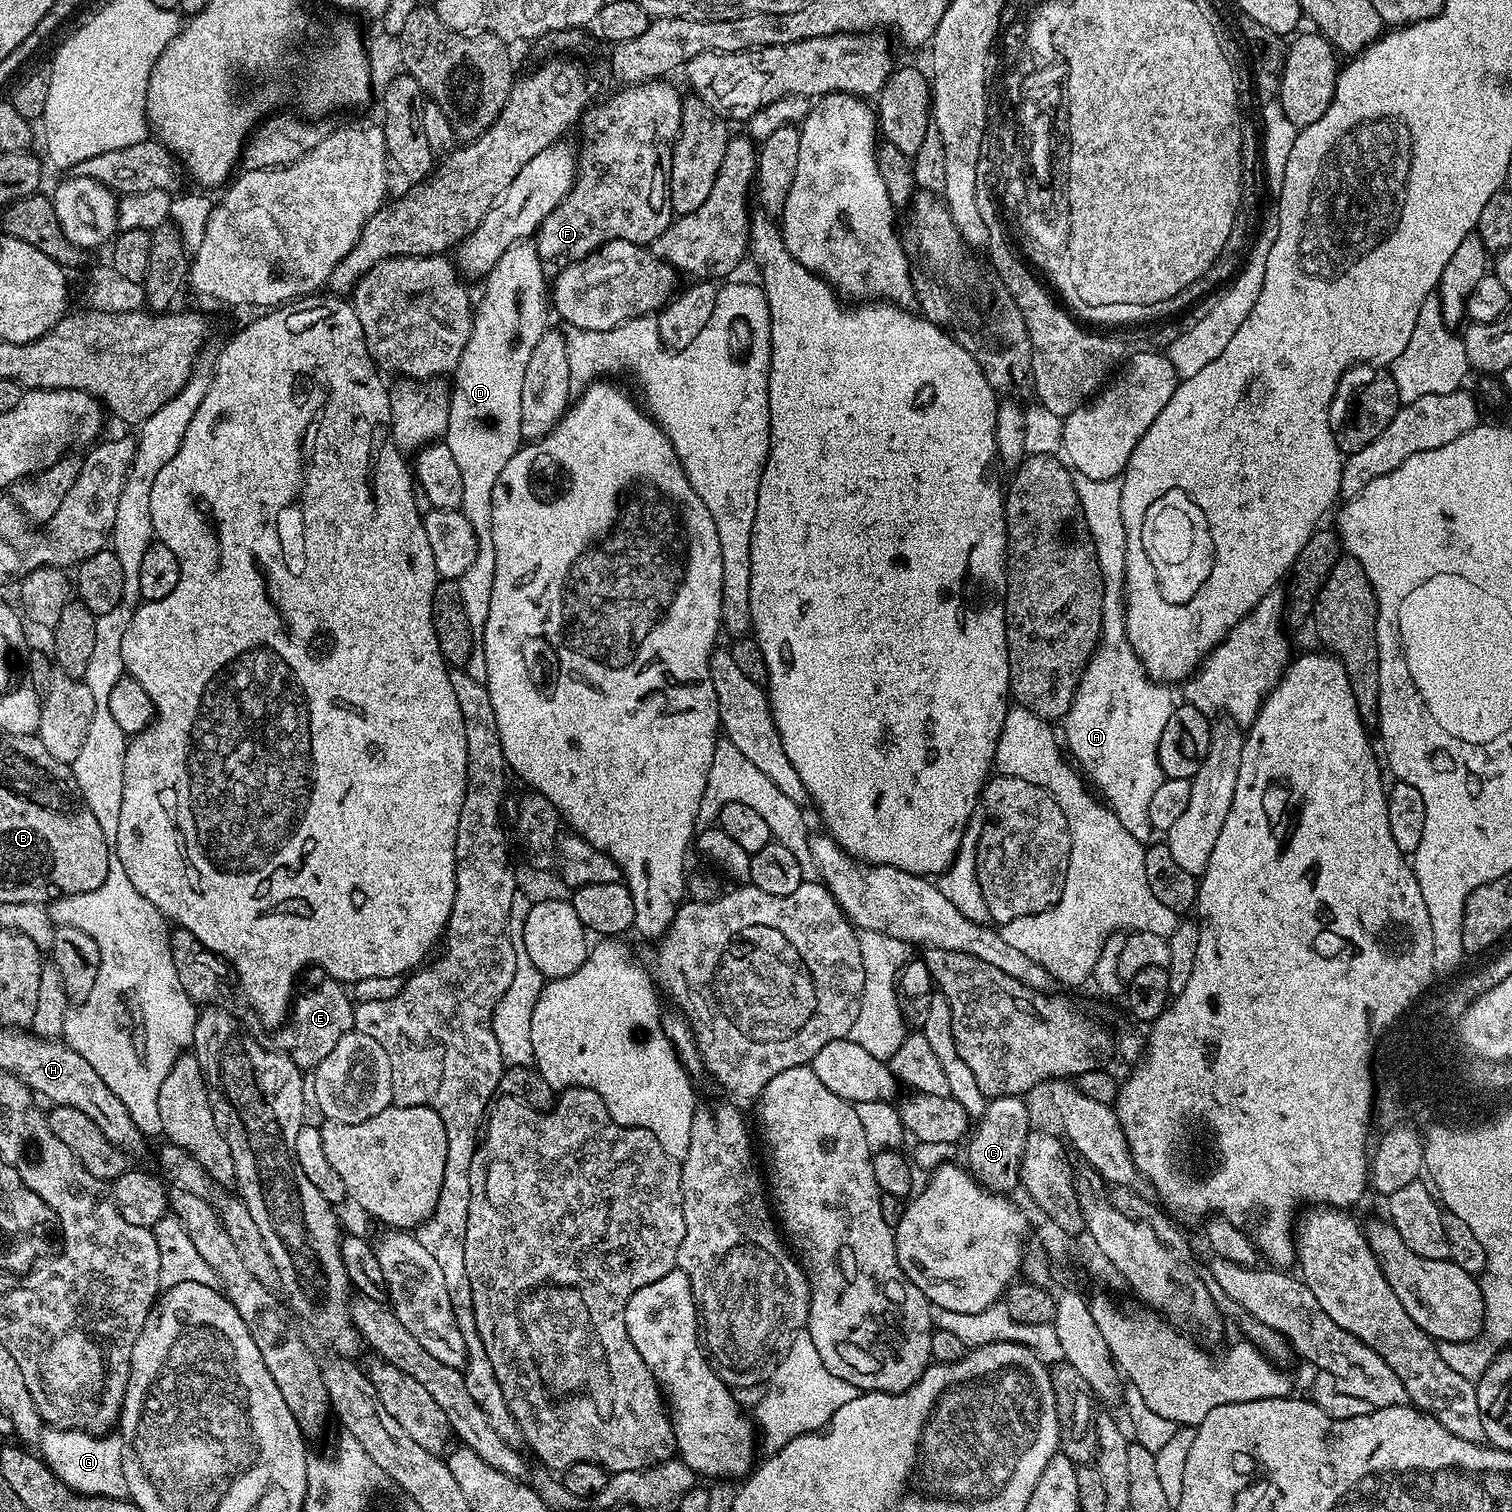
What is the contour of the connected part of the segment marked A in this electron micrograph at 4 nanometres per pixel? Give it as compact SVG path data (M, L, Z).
M1073 471L1072 481L1074 490L1078 490L1078 502L1082 502L1082 514L1086 514L1086 526L1090 526L1090 538L1094 538L1094 550L1098 554L1098 570L1102 570L1104 597L1102 598L1100 642L1096 645L1090 662L1084 668L1070 710L1064 715L1062 727L1064 727L1064 736L1068 739L1067 751L1071 759L1083 769L1094 788L1096 783L1095 791L1103 797L1108 807L1118 814L1118 822L1122 822L1122 826L1126 826L1126 830L1130 830L1130 834L1144 844L1151 841L1154 836L1154 829L1150 822L1150 798L1154 798L1154 790L1158 790L1158 786L1166 778L1158 762L1158 738L1162 738L1162 729L1166 726L1166 718L1170 718L1174 699L1172 700L1171 694L1164 689L1167 687L1163 683L1153 680L1148 675L1138 654L1134 654L1130 646L1130 638L1126 638L1126 614L1124 613L1126 526L1122 526L1120 480L1095 480L1086 478L1086 474Z

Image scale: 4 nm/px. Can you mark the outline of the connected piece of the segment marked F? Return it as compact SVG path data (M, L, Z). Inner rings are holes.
M667 79L648 80L644 84L630 84L621 87L620 92L608 96L604 101L593 103L582 116L584 132L588 141L578 148L578 167L576 181L572 188L546 214L537 230L534 243L538 258L545 269L559 270L567 264L586 258L591 252L596 252L606 242L625 240L635 244L651 245L674 219L672 203L668 197L670 182L670 166L672 151L682 126L682 110L684 100L680 92Z

